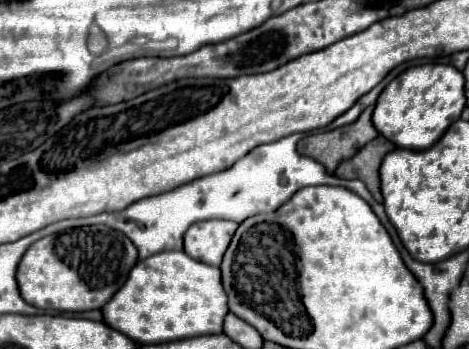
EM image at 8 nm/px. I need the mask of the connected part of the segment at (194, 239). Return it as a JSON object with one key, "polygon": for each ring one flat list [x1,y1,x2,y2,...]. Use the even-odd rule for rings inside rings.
{"polygon":[[208,219,194,223,184,235,184,251,202,263,220,265,228,243,236,233,236,223,226,219]]}

